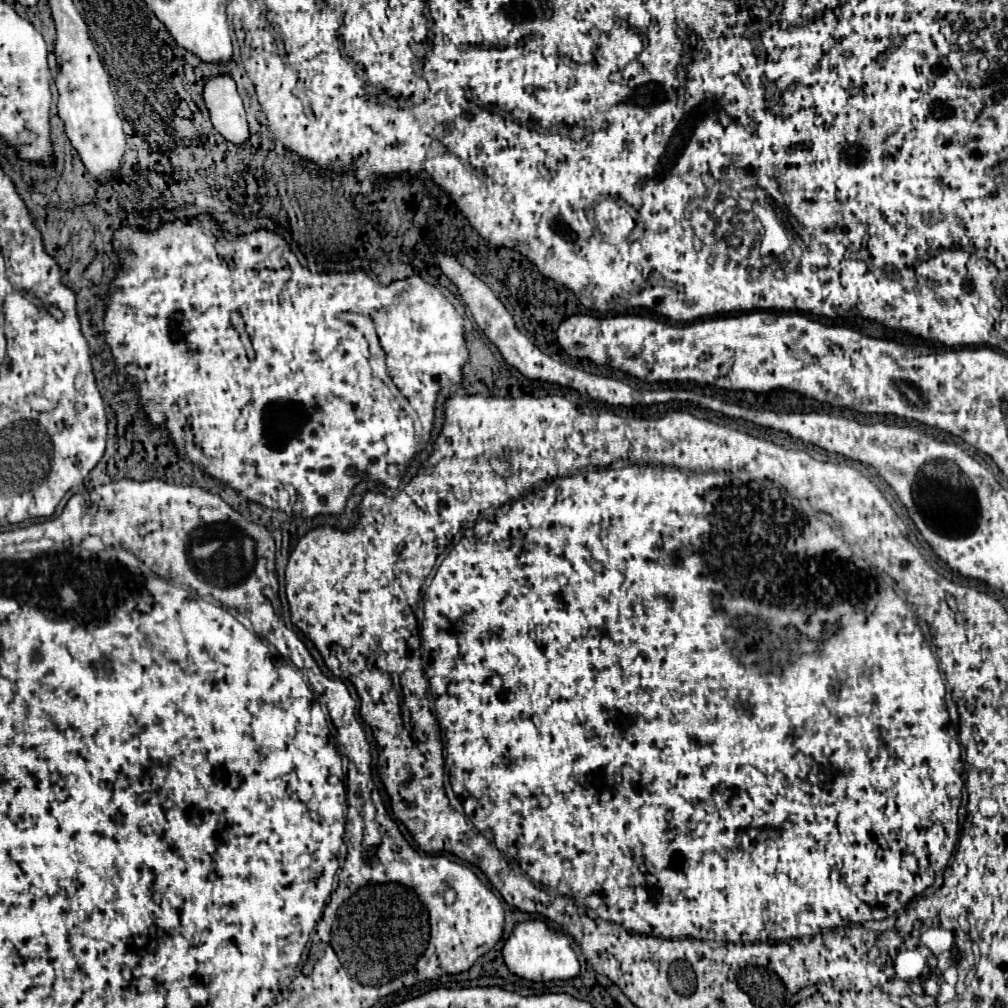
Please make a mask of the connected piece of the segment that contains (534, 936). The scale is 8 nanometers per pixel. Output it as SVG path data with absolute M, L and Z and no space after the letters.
M528 920L514 928L510 938L502 948L504 962L508 970L530 982L550 982L550 980L570 980L580 974L580 962L572 950L566 934L554 932L542 920Z

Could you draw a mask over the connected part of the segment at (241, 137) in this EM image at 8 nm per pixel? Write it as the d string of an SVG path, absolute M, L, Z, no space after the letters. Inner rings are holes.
M230 76L210 78L204 88L204 100L210 110L214 128L226 142L242 146L248 138L248 122L242 106L242 98L236 92L236 84Z

